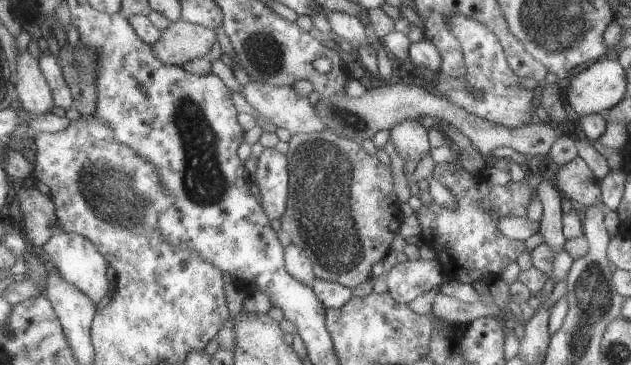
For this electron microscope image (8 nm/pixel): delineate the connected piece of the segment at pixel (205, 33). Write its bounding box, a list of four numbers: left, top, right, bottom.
[153,19,218,66]

